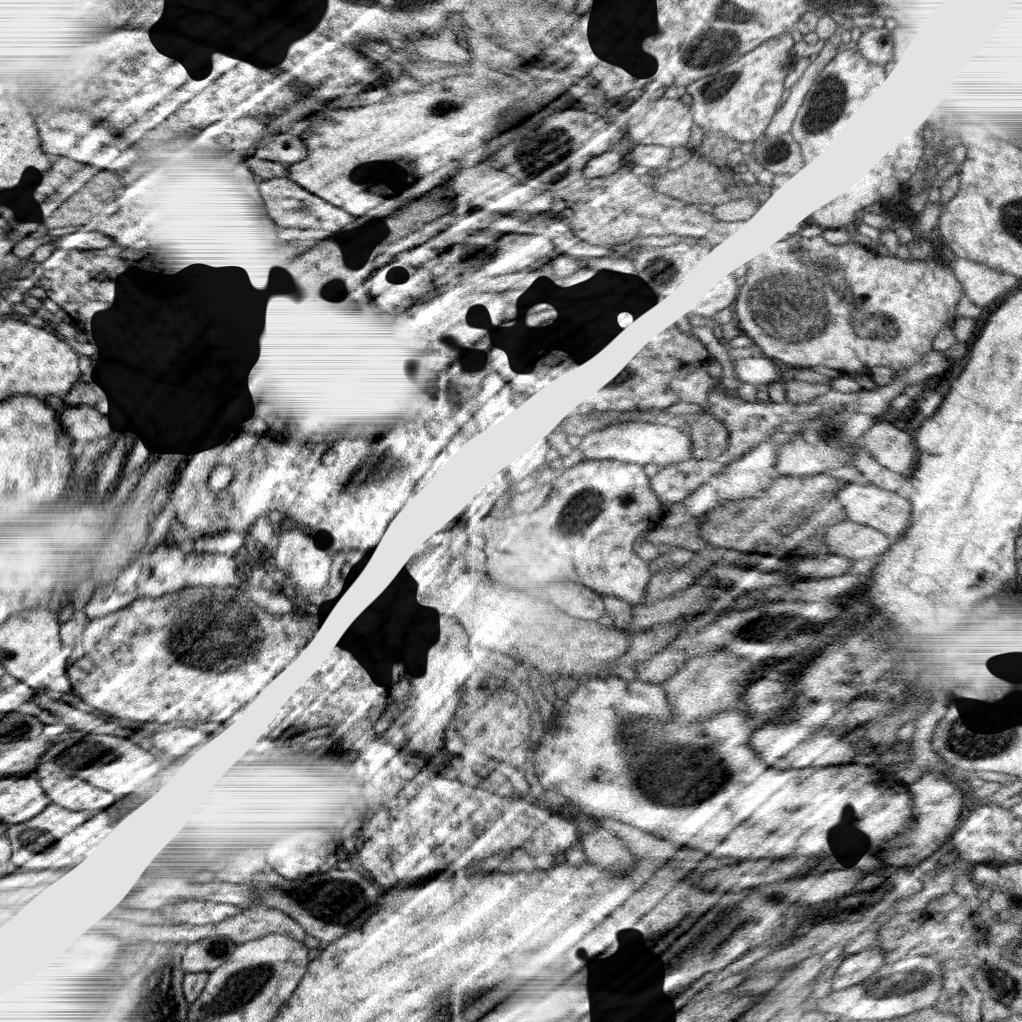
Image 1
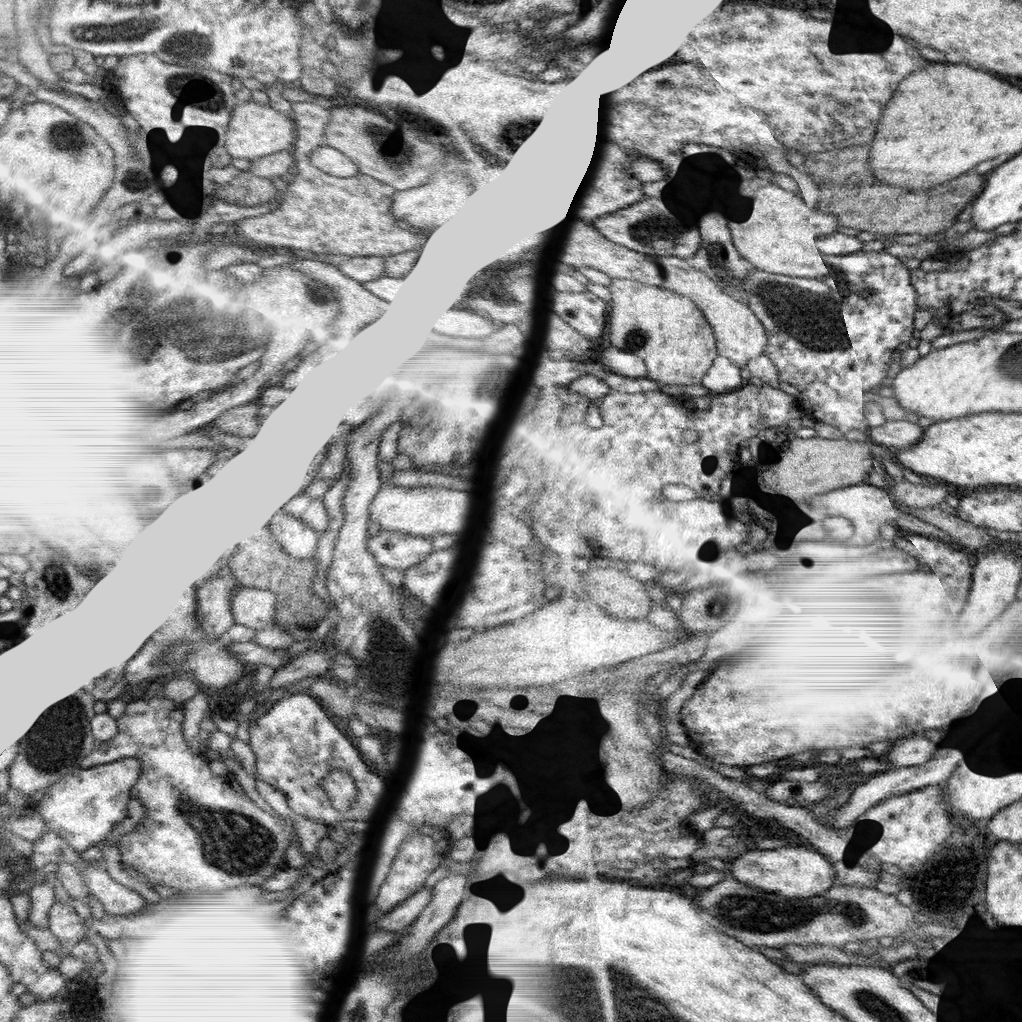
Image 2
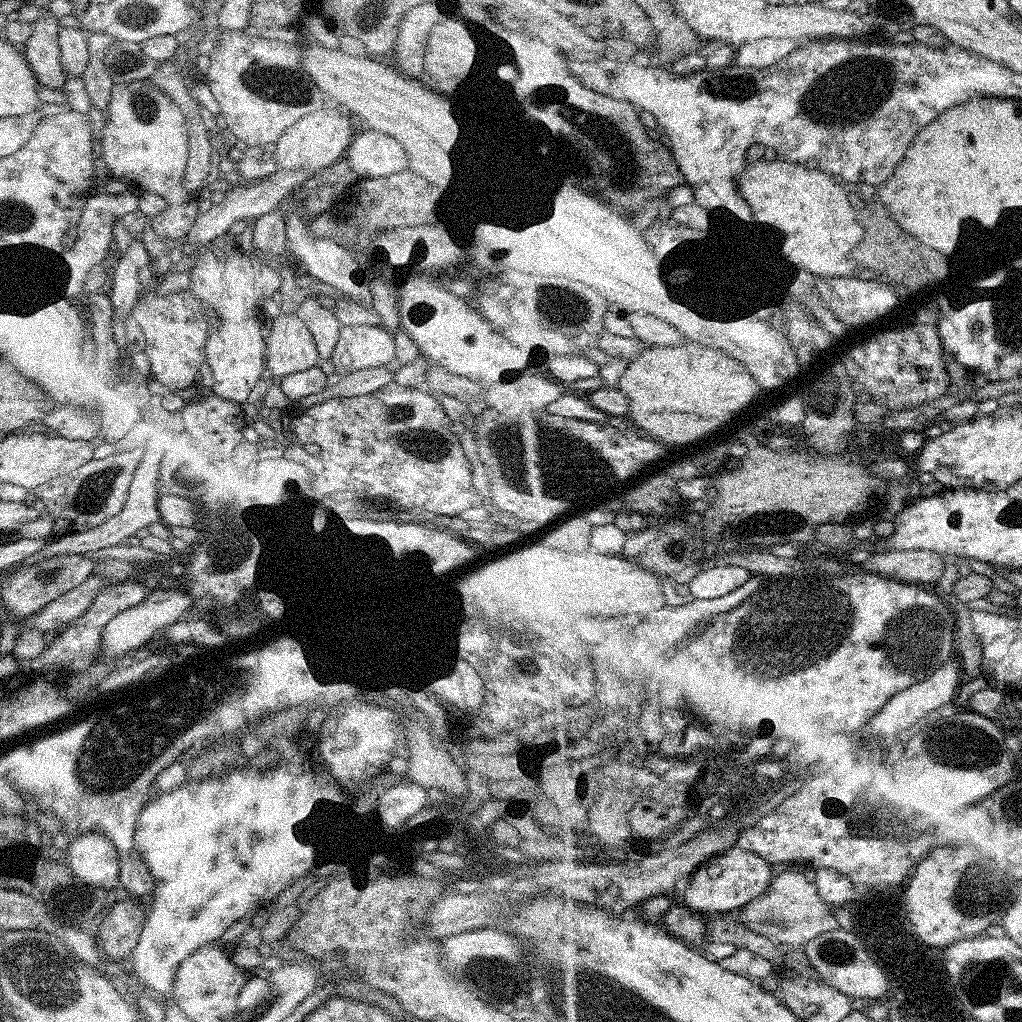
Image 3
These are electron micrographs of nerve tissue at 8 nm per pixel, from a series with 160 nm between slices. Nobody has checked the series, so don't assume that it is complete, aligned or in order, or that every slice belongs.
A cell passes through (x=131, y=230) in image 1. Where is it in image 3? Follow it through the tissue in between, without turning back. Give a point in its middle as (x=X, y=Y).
(x=816, y=222)

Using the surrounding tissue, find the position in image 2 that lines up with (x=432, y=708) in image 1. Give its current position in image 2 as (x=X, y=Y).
(x=625, y=735)

